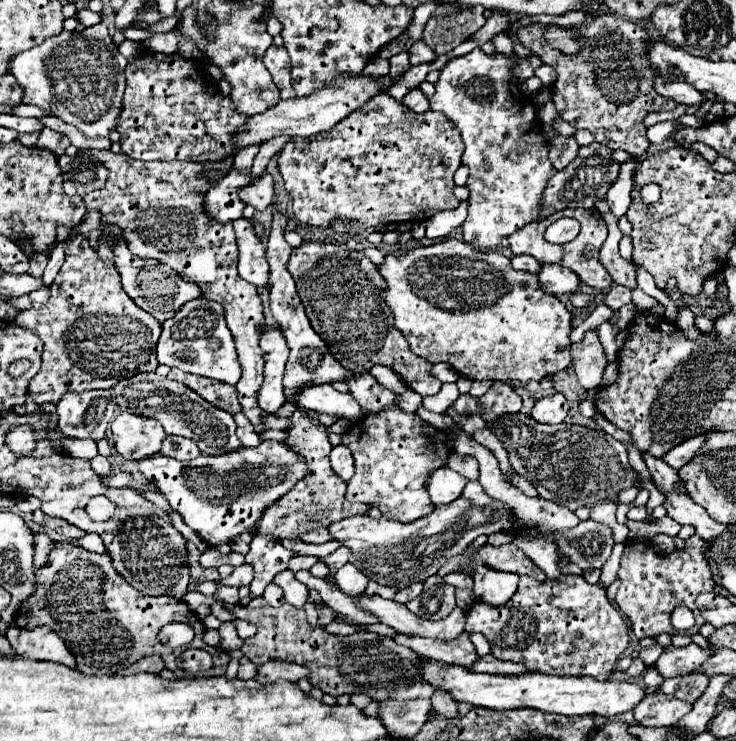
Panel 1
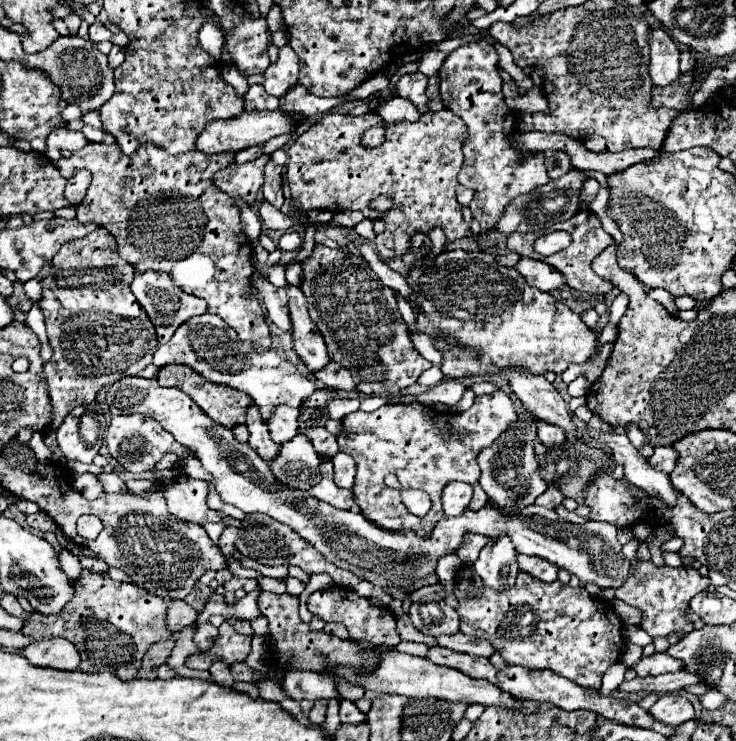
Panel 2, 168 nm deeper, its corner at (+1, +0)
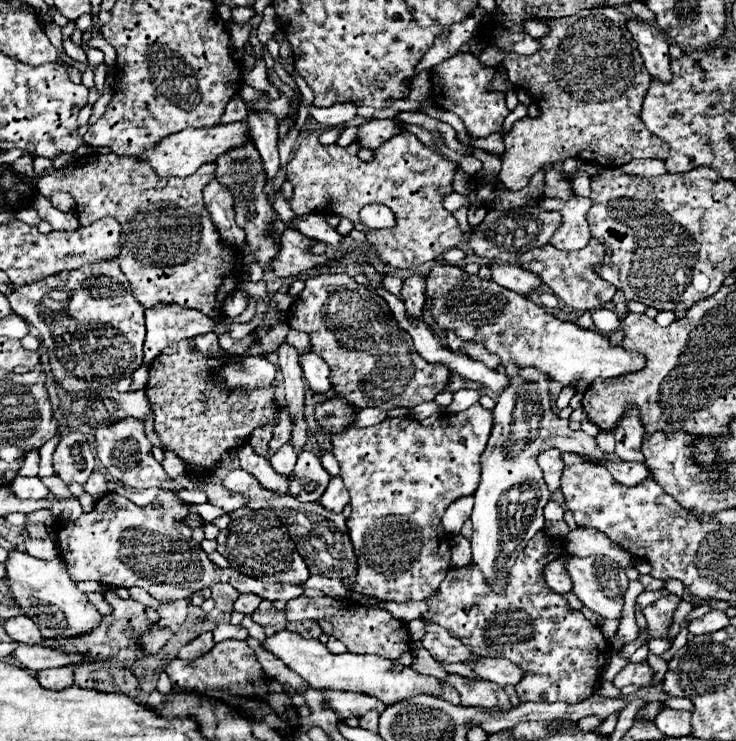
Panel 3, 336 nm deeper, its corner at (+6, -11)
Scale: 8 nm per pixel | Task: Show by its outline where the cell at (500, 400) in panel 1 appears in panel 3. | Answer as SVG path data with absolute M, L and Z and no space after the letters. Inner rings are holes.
M473 404L465 412L447 416L441 426L423 426L415 418L385 418L377 426L355 428L331 434L333 454L339 462L340 473L350 495L351 518L347 520L349 536L357 548L359 572L353 578L355 590L365 596L375 596L389 602L429 600L437 594L441 580L449 570L449 538L441 542L441 518L453 500L475 492L481 480L481 452L493 430L493 412L481 404Z

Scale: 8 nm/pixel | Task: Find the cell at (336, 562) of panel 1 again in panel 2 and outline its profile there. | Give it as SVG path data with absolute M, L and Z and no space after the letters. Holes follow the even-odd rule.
M252 513L246 515L242 519L242 525L238 527L238 537L236 537L236 549L262 563L262 565L270 565L270 567L278 567L278 565L296 565L300 569L304 569L306 573L330 573L332 577L340 575L340 571L328 563L322 553L318 553L308 541L304 541L302 537L298 537L298 533L294 533L294 529L290 529L288 525L282 525L278 521L274 521L272 517L266 517L262 513Z

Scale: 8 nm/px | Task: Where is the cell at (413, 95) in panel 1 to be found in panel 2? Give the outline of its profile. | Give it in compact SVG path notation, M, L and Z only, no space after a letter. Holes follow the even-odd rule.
M392 97L388 101L384 101L378 109L378 115L382 117L382 121L386 125L394 125L400 121L418 121L420 113L418 109L404 97Z

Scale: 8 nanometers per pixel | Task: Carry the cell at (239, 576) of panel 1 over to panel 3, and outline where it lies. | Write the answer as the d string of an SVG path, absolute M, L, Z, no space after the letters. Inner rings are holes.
M239 594L239 598L235 600L235 610L239 612L251 612L251 608L255 610L259 606L261 598L259 596L253 596L253 594Z

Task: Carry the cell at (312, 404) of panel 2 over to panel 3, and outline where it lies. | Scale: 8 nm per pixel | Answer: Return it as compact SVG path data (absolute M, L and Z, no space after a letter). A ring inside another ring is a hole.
M281 408L281 418L279 418L279 424L277 424L277 428L275 428L275 432L273 432L273 438L271 438L271 450L269 450L269 456L277 450L277 448L281 448L285 442L289 442L289 438L291 438L291 430L293 430L293 418L291 418L291 414L287 414L287 408Z

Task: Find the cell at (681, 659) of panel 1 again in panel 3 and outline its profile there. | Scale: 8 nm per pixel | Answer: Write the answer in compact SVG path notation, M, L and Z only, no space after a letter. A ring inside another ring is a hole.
M629 662L613 680L617 688L635 684L635 686L649 686L653 682L653 670L647 664L633 664Z

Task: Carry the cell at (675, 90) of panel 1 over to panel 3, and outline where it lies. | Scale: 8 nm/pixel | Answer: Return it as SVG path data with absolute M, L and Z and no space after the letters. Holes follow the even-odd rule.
M629 20L627 28L629 28L629 32L633 34L633 38L637 42L637 48L643 56L647 72L655 80L659 80L663 84L669 84L673 74L669 70L671 56L669 56L667 36L655 24L641 22L641 20Z

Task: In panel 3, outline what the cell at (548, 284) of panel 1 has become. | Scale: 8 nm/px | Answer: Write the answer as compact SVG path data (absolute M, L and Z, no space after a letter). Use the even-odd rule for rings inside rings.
M491 264L491 270L493 270L493 280L503 286L503 288L509 288L517 294L533 294L533 292L539 292L543 282L541 278L537 278L537 274L533 272L527 272L523 270L521 266L513 266L513 264Z

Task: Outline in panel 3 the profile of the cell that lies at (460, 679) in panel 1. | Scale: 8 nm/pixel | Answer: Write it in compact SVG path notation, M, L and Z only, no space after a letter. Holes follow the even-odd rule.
M281 630L275 636L267 638L263 642L263 648L269 650L271 654L275 654L279 660L283 660L309 686L313 686L317 690L333 688L333 690L363 692L363 694L379 698L385 706L409 700L409 698L413 698L417 694L425 694L425 692L441 694L441 690L443 690L441 680L437 680L435 676L423 676L409 666L403 666L399 662L393 664L393 660L385 660L379 656L359 656L359 654L351 654L351 652L331 654L323 642L305 640L289 630Z

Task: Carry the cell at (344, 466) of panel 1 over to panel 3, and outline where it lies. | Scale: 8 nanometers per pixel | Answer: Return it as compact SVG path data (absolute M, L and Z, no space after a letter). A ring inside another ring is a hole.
M333 476L329 480L329 486L325 490L325 494L319 500L325 508L329 508L331 512L341 512L345 508L345 504L349 502L349 492L341 480L341 476Z

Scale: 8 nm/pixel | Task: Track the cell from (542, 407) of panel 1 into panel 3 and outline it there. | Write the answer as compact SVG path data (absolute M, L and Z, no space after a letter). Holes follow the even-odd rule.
M557 448L545 450L545 452L539 454L537 464L539 464L539 468L541 468L543 474L545 474L545 482L547 482L549 492L555 492L555 490L559 488L559 478L561 478L561 472L563 472L561 452L559 452Z

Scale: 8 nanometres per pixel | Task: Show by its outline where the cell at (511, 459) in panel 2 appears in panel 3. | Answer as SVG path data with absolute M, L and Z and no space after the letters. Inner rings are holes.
M521 368L519 376L511 376L509 380L513 380L511 388L507 388L505 392L499 394L497 406L493 408L493 416L495 416L495 424L493 424L493 432L491 438L487 442L485 452L481 454L481 482L475 490L475 506L473 506L473 536L471 536L471 544L473 544L473 564L481 570L485 582L489 584L491 592L495 594L503 594L509 582L509 570L515 564L517 554L527 546L527 542L543 528L545 518L543 518L543 508L549 502L549 490L545 486L543 480L543 472L537 466L537 456L541 450L547 448L573 448L573 452L583 454L583 456L591 456L593 460L611 460L613 456L603 452L597 444L597 440L589 434L585 434L583 430L571 430L569 422L559 418L553 410L551 410L551 400L549 400L549 378L543 376L543 372L537 372L535 368ZM519 440L525 440L525 448L519 450L517 454L511 454L511 446L515 446Z

